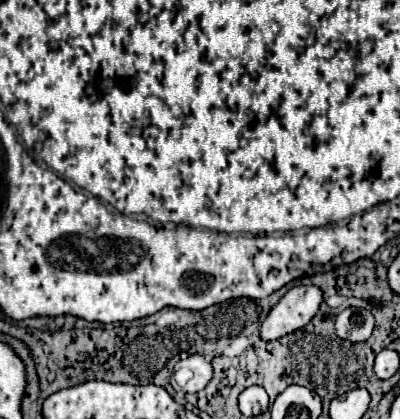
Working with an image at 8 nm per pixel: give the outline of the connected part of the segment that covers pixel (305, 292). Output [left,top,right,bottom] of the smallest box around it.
[261,286,321,340]

